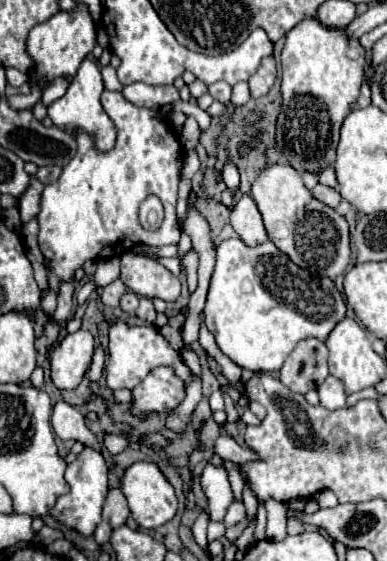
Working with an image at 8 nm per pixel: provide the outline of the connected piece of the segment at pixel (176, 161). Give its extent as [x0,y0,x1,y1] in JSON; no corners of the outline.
[38,90,182,294]

